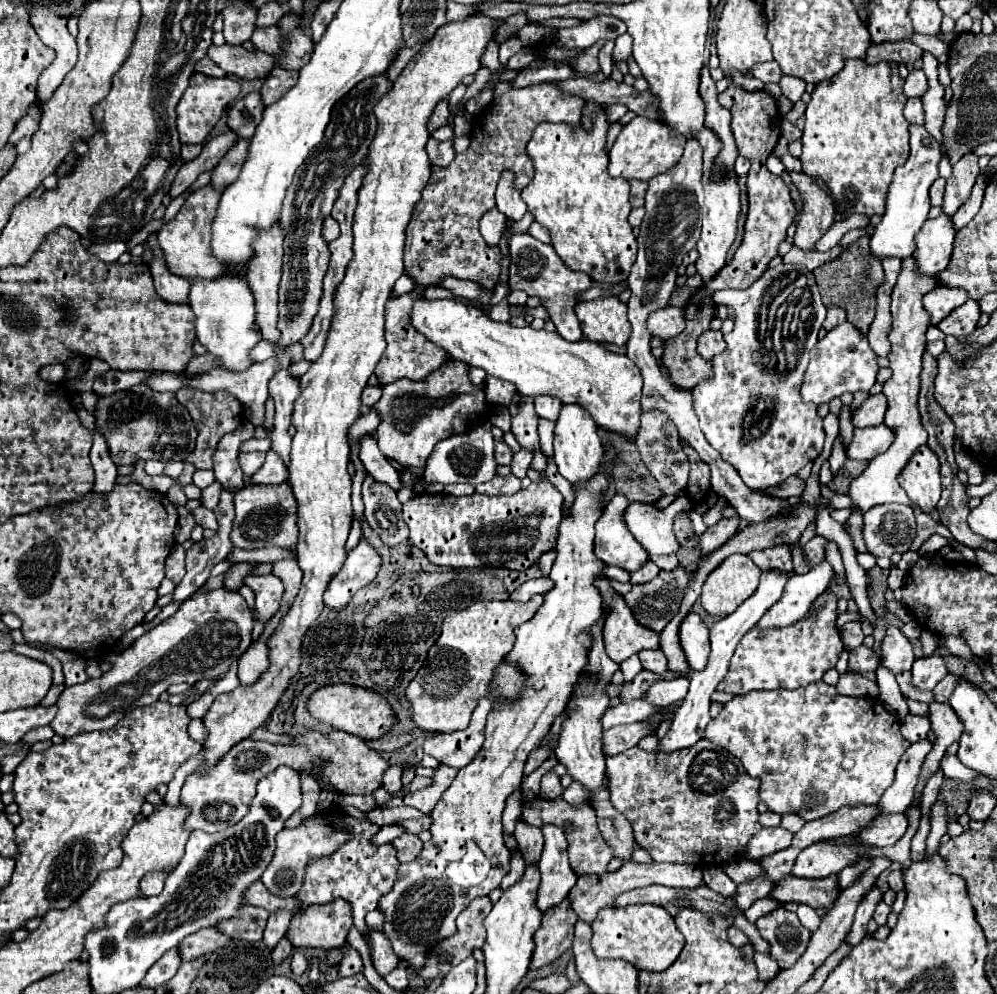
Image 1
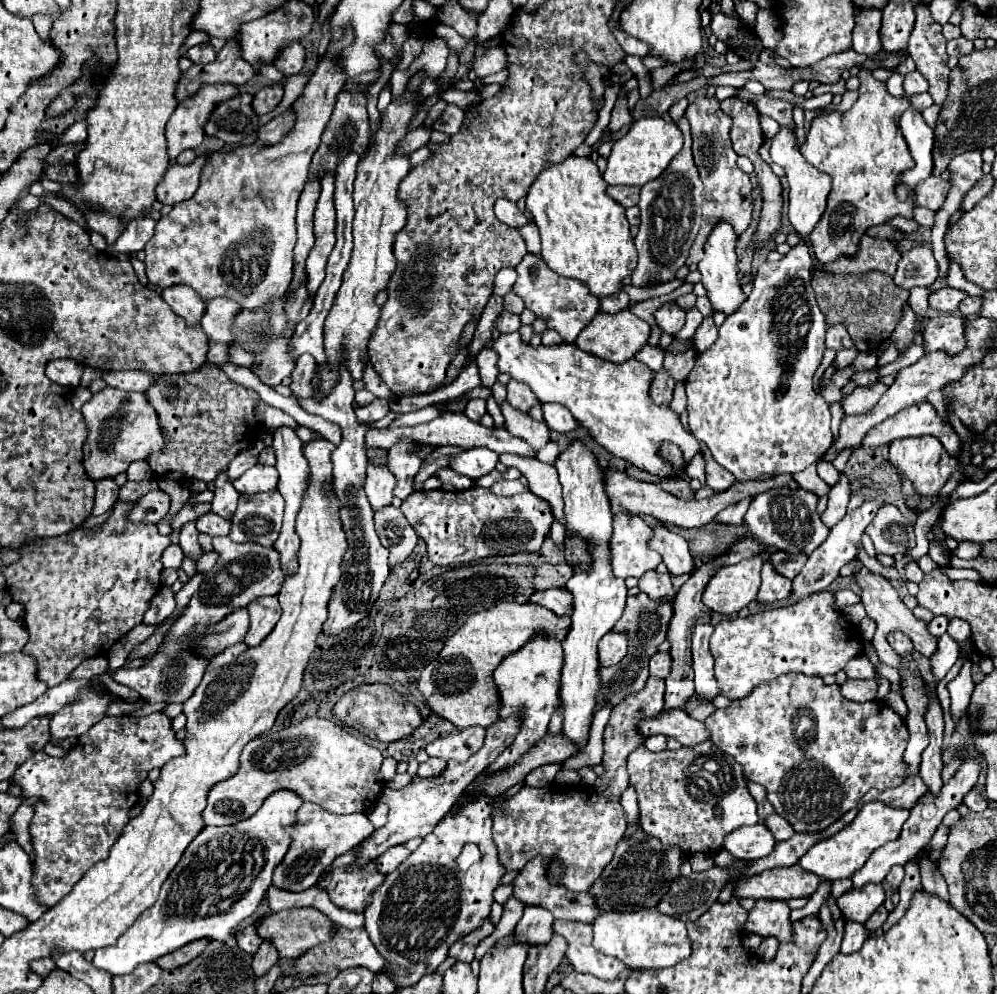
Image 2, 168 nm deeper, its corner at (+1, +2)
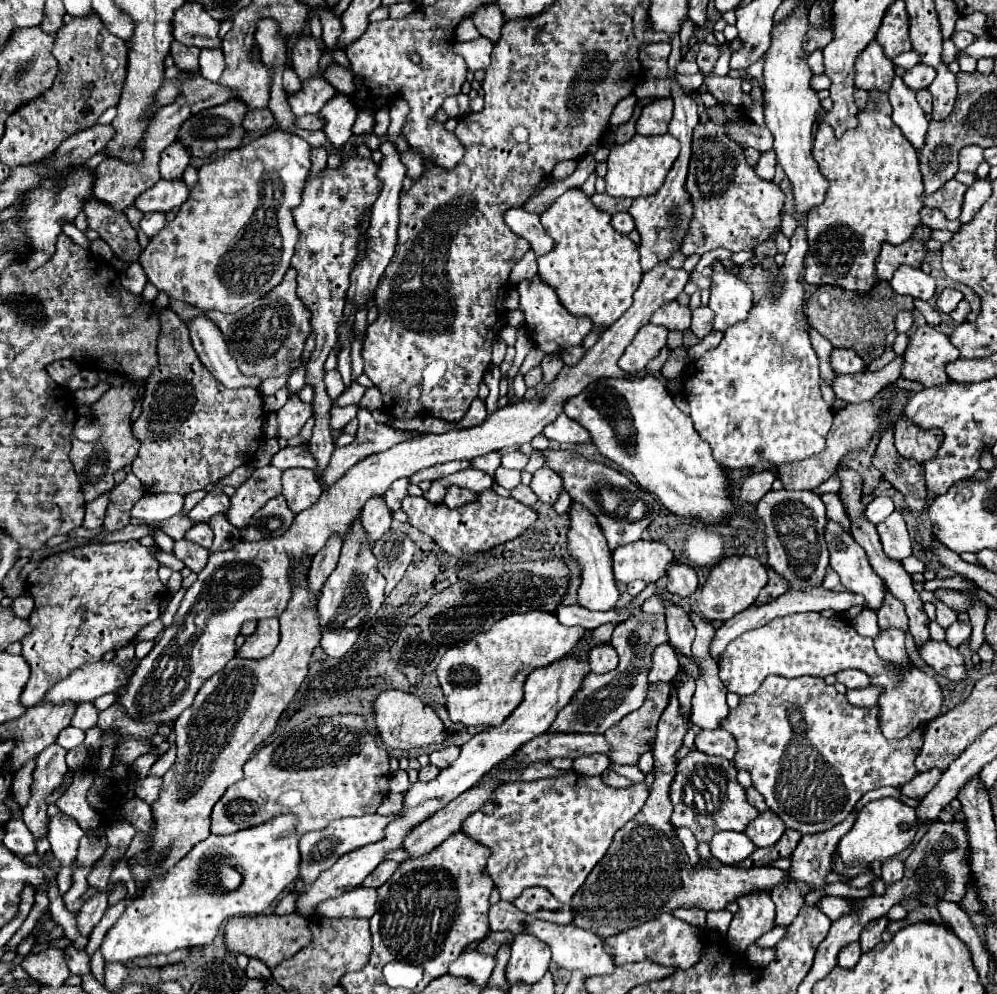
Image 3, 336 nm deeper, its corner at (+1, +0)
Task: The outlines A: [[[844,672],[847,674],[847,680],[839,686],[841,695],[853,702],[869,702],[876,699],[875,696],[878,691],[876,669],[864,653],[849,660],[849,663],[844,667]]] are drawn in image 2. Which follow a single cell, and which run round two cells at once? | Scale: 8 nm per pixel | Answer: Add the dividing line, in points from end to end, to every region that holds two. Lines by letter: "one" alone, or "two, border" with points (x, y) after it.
A: two, border (876, 678), (861, 678), (847, 679)

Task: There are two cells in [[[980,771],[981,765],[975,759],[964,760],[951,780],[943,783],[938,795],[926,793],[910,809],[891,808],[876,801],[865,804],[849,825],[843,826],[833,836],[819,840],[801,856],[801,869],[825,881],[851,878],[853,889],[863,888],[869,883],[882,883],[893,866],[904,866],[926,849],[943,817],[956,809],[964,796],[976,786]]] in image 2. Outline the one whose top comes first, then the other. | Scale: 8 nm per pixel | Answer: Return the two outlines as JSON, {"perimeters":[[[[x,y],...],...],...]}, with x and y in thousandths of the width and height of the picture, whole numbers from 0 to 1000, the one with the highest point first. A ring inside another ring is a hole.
{"perimeters":[[[[969,764],[963,768],[962,774],[958,776],[954,785],[946,788],[941,800],[929,798],[924,801],[916,813],[913,813],[913,821],[906,828],[900,845],[879,853],[879,856],[875,857],[868,869],[854,880],[856,894],[866,893],[872,888],[885,888],[896,871],[907,871],[911,865],[920,864],[921,859],[929,854],[941,831],[945,829],[946,822],[954,815],[959,814],[966,807],[967,801],[979,791],[983,776],[984,770],[978,764]]],[[[872,807],[862,814],[860,822],[852,830],[846,831],[836,841],[821,845],[817,851],[814,851],[807,860],[803,861],[801,870],[805,876],[821,881],[821,883],[827,886],[854,883],[854,880],[868,869],[872,861],[875,860],[875,857],[879,856],[879,853],[893,846],[900,845],[901,841],[903,841],[906,828],[911,825],[912,821],[913,814],[894,813],[891,809],[884,807]]]]}

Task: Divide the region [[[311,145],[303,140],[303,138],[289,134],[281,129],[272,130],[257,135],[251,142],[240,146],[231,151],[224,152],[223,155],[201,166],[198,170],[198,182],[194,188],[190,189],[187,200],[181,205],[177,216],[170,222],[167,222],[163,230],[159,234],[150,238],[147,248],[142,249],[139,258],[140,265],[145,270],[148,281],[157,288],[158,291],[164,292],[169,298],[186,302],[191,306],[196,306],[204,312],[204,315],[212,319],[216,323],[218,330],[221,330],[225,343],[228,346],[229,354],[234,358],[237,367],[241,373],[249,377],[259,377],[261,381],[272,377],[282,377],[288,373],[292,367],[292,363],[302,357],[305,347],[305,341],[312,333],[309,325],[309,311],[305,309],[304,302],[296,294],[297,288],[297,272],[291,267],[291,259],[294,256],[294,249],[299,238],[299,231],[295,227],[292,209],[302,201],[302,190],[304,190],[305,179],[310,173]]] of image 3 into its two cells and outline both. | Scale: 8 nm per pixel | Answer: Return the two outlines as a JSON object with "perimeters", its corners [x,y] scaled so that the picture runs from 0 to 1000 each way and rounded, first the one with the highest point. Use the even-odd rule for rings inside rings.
{"perimeters":[[[[276,130],[202,167],[199,183],[191,190],[178,217],[142,251],[139,264],[148,283],[170,300],[197,308],[204,314],[219,312],[234,316],[268,297],[292,269],[300,239],[293,210],[303,202],[306,180],[313,166],[311,152],[312,146],[304,139]]],[[[295,270],[286,275],[282,285],[246,310],[234,316],[205,313],[205,317],[217,325],[222,332],[230,356],[235,360],[242,375],[250,379],[260,379],[262,383],[273,379],[283,379],[289,375],[293,365],[303,359],[306,343],[313,335],[310,327],[310,313],[297,296],[298,274]]]]}

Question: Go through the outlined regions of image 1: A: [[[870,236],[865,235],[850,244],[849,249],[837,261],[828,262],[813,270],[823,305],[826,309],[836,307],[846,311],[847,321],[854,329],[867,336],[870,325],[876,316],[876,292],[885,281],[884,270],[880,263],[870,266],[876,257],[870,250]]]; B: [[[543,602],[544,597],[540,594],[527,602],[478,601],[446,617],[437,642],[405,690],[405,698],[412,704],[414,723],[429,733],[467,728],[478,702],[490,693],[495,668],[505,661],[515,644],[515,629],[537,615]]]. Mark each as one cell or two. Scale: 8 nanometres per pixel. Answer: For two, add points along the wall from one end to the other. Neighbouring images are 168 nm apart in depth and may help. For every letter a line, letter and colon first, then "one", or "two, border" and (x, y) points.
A: one
B: one

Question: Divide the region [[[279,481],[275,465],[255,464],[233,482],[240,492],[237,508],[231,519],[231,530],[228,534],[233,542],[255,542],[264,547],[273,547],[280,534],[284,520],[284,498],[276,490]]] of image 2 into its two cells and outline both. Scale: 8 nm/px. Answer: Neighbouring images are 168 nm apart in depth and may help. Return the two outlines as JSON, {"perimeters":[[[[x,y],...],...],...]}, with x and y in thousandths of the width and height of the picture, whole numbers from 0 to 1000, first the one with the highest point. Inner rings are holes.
{"perimeters":[[[[256,467],[234,485],[241,498],[257,498],[260,495],[277,493],[280,484],[276,468]]],[[[280,493],[241,498],[229,537],[234,545],[256,545],[274,550],[285,523],[285,501]]]]}

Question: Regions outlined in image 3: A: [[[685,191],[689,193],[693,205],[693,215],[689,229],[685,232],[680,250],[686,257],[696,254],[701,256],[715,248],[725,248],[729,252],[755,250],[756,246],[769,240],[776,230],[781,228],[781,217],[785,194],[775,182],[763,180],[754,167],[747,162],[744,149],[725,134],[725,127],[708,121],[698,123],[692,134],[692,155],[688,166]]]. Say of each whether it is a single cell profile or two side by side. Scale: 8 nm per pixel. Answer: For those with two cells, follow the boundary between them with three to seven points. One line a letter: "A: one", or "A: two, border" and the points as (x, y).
A: one

